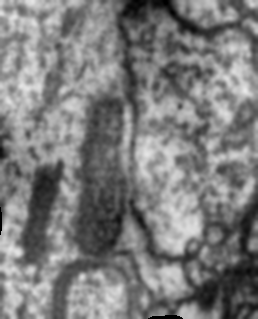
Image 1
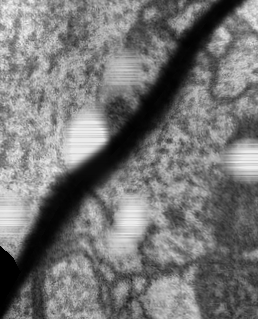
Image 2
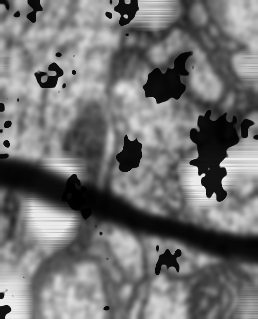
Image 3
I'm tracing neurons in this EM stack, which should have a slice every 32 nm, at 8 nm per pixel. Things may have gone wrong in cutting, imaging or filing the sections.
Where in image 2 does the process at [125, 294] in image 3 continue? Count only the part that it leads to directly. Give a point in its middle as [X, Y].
[121, 293]

